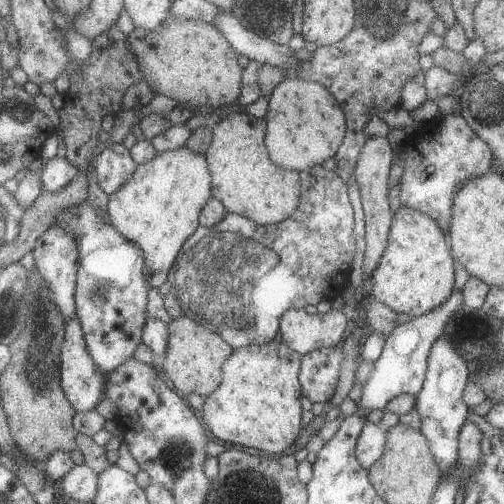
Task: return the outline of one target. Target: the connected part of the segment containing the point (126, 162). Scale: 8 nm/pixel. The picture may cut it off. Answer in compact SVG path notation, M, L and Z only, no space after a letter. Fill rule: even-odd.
M124 142L109 146L105 152L102 152L94 170L99 186L110 196L134 178L138 168L130 147Z

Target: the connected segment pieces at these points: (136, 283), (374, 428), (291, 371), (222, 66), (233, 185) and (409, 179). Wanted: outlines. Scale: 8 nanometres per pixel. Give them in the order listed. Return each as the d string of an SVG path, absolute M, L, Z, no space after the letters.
M91 202L69 208L59 214L58 222L65 222L67 230L73 230L79 240L80 270L76 293L77 314L84 329L89 353L103 374L109 375L136 356L139 346L144 343L144 329L149 320L149 292L152 288L145 274L145 252L131 240L125 238L111 222L109 214L103 214Z
M386 412L381 424L367 422L363 434L359 436L356 454L361 465L367 470L371 469L386 452L387 440L392 428L400 423L400 416Z
M274 341L268 344L238 347L235 349L232 356L223 366L223 381L221 382L221 386L206 398L205 409L200 413L203 423L209 430L209 433L219 440L230 442L232 445L237 444L241 445L241 447L254 448L255 450L263 451L263 453L268 456L283 455L283 452L285 452L287 448L291 448L291 446L293 446L295 440L297 440L297 436L299 436L303 429L303 424L301 424L301 416L303 416L303 402L301 402L301 398L304 397L304 394L300 382L301 368L302 355L295 350L291 350L291 348L289 348L289 346L287 346L283 341Z
M170 17L157 30L136 27L128 36L128 46L135 54L144 81L156 95L164 95L193 108L218 108L235 104L241 96L243 68L239 54L213 23Z
M234 114L213 126L213 144L207 152L207 162L213 178L212 194L221 200L228 213L251 218L257 225L277 225L293 216L301 205L301 176L297 171L277 166L266 145L267 121L249 114Z
M462 113L441 114L437 117L439 124L435 126L435 130L427 132L425 141L418 146L405 148L394 162L398 164L401 158L403 163L403 175L399 184L401 206L429 214L441 229L450 233L455 197L467 182L491 174L494 153L489 144L473 131Z

